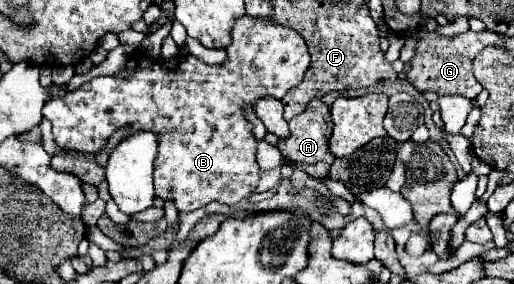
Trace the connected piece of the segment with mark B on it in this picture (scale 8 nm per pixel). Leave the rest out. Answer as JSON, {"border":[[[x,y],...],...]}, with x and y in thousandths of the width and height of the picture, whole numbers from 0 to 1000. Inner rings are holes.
{"border":[[[473,56],[461,70],[453,148],[442,169],[442,218],[430,232],[399,232],[379,197],[337,197],[329,211],[305,197],[286,204],[259,190],[239,254],[220,268],[189,268],[123,345],[99,345],[88,359],[84,408],[103,437],[103,486],[119,521],[189,535],[204,493],[243,437],[255,437],[255,465],[294,458],[309,479],[309,542],[302,563],[302,683],[317,704],[337,704],[348,746],[375,746],[422,704],[430,718],[461,718],[465,704],[496,683],[504,648],[504,577],[498,563],[500,493],[492,479],[492,437],[477,423],[469,366],[492,373],[508,338],[551,345],[562,310],[589,282],[601,232],[601,176],[593,141],[566,99],[539,92],[516,63]]]}

